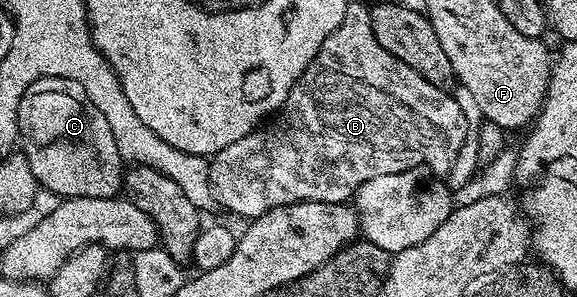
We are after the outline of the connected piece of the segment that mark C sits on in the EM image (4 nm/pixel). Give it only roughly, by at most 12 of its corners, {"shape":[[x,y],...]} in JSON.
{"shape":[[75,79],[31,83],[23,152],[57,198],[115,197],[123,162]]}

